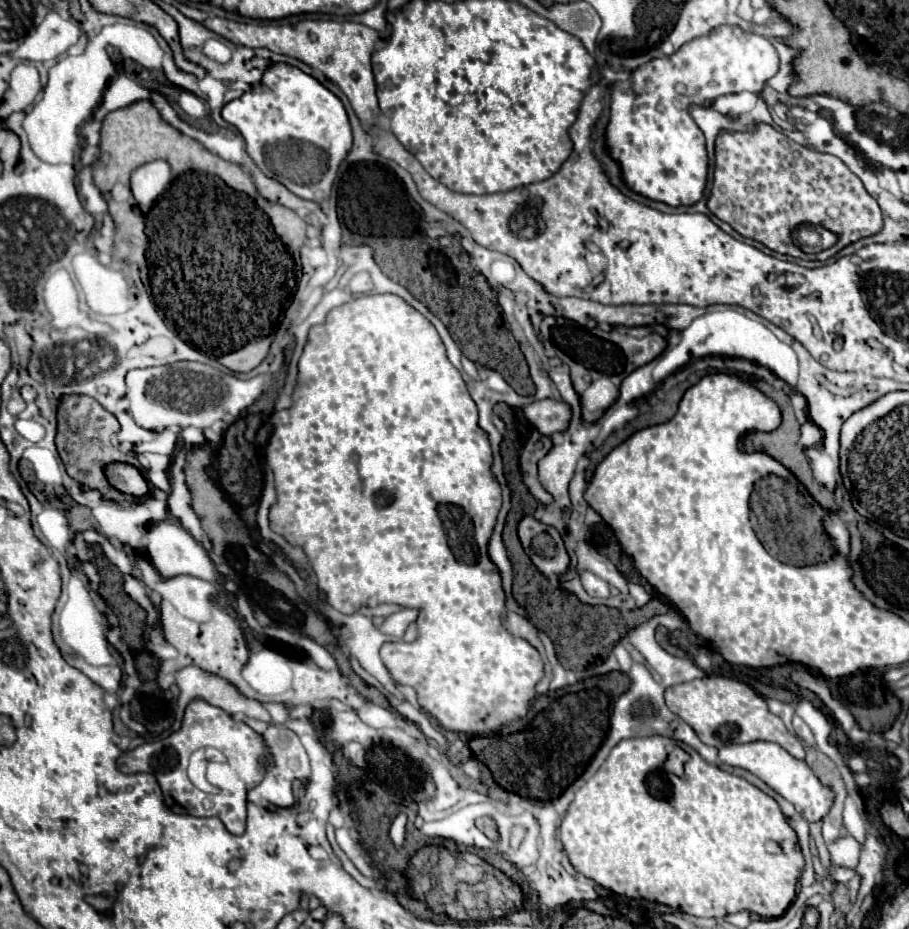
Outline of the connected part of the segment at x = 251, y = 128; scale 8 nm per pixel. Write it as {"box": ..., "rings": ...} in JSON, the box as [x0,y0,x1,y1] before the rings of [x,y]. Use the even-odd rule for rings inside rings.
{"box":[223,62,353,202],"rings":[[[285,62],[271,64],[265,70],[259,84],[255,84],[241,98],[225,104],[223,118],[243,134],[249,156],[255,160],[255,164],[267,176],[277,178],[293,194],[297,194],[305,200],[313,200],[313,202],[321,202],[329,196],[337,168],[343,162],[343,158],[347,156],[351,142],[353,142],[351,124],[349,124],[347,112],[343,108],[343,102],[331,90],[327,90],[317,78],[313,78],[313,76],[305,74],[303,70],[299,70],[297,66],[291,66]]]}

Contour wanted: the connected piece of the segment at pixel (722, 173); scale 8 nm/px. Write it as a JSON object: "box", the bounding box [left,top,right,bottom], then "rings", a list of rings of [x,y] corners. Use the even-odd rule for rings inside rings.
{"box":[707,124,883,260],"rings":[[[757,124],[751,132],[725,130],[717,136],[715,174],[707,208],[741,236],[803,260],[827,260],[847,244],[873,236],[883,228],[877,200],[869,196],[843,160],[801,146],[769,124]],[[805,222],[839,234],[839,242],[821,254],[805,254],[791,242],[791,232]]]}

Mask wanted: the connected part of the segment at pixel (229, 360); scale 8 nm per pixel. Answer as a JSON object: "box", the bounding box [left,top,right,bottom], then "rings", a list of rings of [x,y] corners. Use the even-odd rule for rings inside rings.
{"box":[219,334,275,372],"rings":[[[269,334],[265,338],[257,338],[249,344],[245,344],[243,348],[221,356],[219,362],[233,372],[249,372],[265,360],[265,356],[269,354],[269,346],[271,346],[273,338],[275,338],[275,334]]]}

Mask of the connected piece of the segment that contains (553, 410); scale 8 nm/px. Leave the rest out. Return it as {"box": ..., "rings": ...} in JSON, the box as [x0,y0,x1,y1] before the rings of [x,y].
{"box":[523,400,571,436],"rings":[[[539,400],[523,408],[527,420],[545,436],[555,432],[565,432],[571,420],[571,406],[563,404],[563,400]]]}

